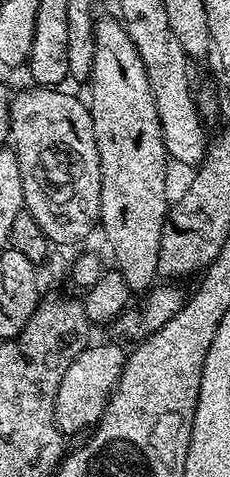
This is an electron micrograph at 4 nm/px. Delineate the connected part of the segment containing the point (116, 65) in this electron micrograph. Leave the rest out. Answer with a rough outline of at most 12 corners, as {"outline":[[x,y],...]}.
{"outline":[[96,18],[101,208],[129,291],[157,281],[170,157],[144,61]]}

